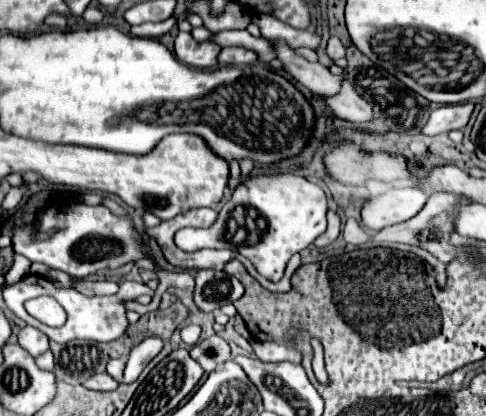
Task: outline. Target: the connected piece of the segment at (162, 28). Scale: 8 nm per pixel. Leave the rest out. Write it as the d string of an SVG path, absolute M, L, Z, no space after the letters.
M170 17L166 21L160 21L160 23L142 23L142 25L136 25L132 27L132 35L134 37L146 37L146 39L154 39L154 37L160 37L164 33L168 33L176 23L176 17Z

